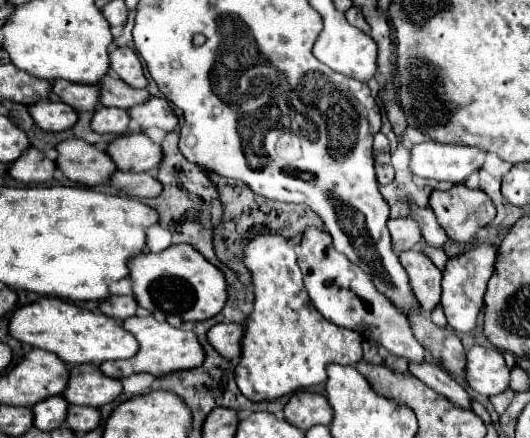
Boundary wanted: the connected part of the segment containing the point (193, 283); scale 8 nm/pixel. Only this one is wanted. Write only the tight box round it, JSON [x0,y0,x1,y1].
[127,244,227,322]

